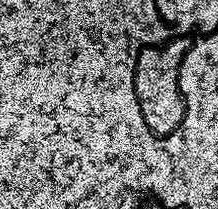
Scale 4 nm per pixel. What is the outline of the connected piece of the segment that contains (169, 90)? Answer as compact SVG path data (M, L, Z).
M177 35L162 41L159 45L142 47L138 62L135 63L134 83L139 107L143 111L147 127L158 135L174 133L185 114L185 100L179 87L179 71L191 44L190 38L185 37L188 36Z

